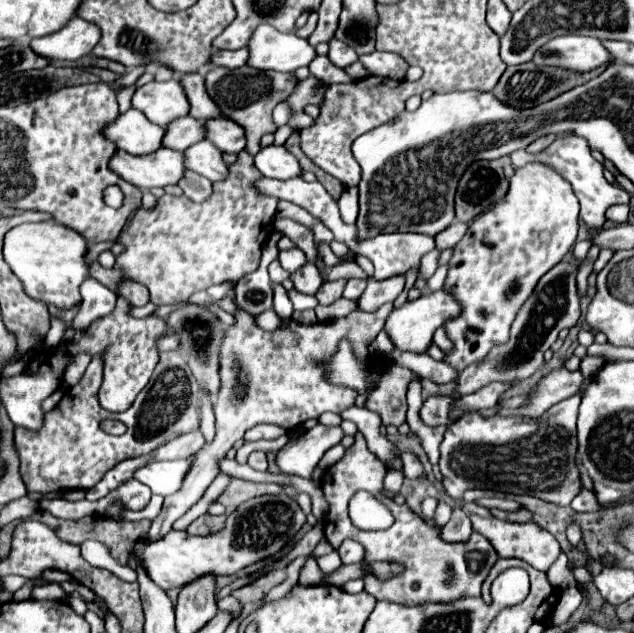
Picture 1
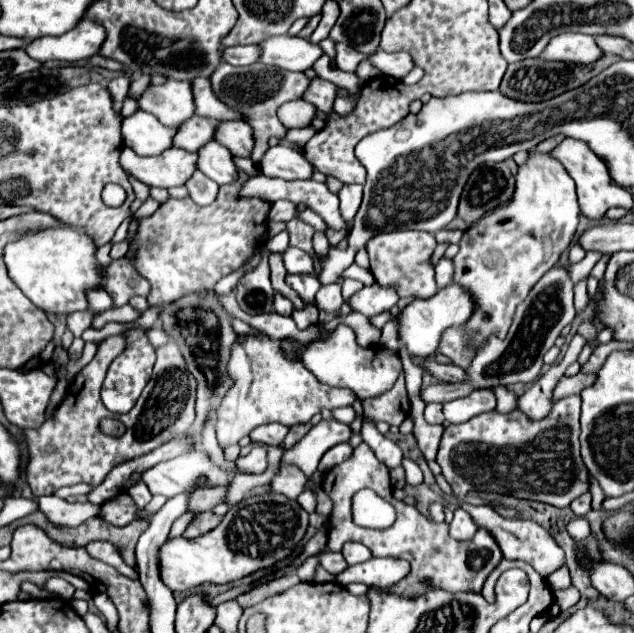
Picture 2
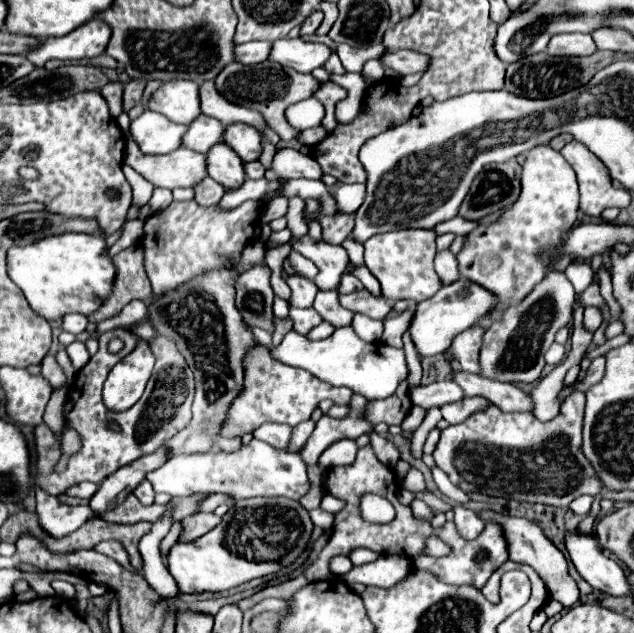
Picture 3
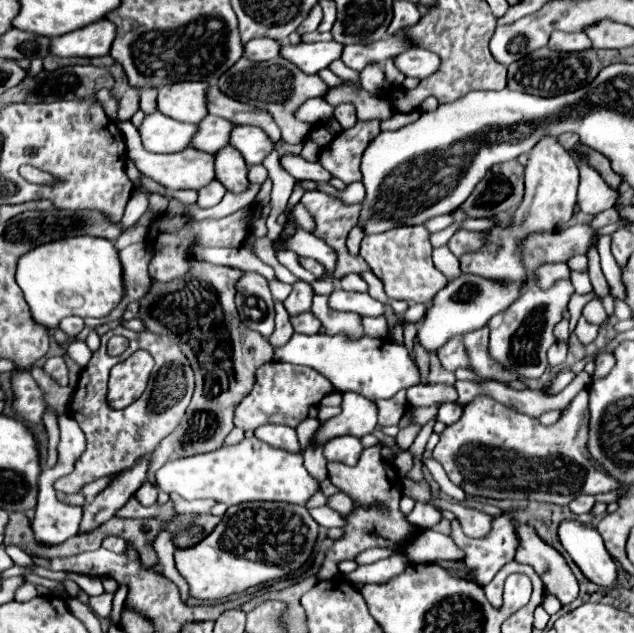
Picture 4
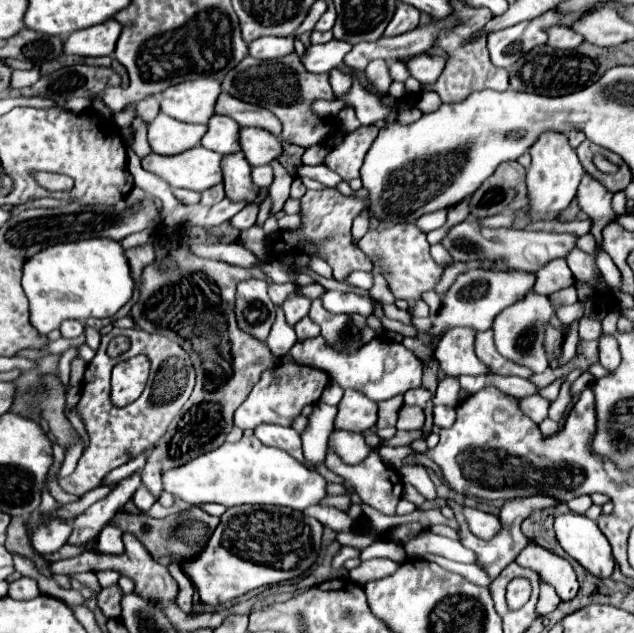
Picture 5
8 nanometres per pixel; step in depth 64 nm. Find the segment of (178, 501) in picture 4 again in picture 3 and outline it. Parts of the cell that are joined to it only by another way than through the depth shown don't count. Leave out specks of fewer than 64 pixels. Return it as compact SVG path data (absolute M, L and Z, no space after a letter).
M213 494L199 505L199 512L213 512L219 505L226 503L232 505L232 498L226 494Z

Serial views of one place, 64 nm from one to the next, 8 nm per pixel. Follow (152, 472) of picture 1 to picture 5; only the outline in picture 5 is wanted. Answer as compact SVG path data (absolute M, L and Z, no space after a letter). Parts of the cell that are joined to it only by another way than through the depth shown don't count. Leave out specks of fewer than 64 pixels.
M244 436L236 444L226 442L188 464L166 470L162 474L162 484L166 492L190 504L216 502L228 508L240 504L278 504L304 510L326 496L326 480L318 476L318 472L310 472L280 448L264 446L256 436Z

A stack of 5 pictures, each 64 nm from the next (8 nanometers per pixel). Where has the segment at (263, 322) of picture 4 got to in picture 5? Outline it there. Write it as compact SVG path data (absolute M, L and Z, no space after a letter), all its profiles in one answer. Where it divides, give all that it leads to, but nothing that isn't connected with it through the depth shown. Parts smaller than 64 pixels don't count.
M248 278L238 284L236 292L236 320L240 330L266 340L274 324L276 306L268 296L268 282L262 278Z

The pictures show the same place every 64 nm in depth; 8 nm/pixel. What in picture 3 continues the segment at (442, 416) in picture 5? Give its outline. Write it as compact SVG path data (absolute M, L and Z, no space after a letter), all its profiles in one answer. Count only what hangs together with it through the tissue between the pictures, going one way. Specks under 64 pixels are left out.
M472 396L472 398L452 402L452 404L444 404L444 406L440 406L440 412L442 412L444 420L448 420L450 424L460 424L468 416L472 416L476 412L484 412L488 406L492 406L492 402L488 398Z

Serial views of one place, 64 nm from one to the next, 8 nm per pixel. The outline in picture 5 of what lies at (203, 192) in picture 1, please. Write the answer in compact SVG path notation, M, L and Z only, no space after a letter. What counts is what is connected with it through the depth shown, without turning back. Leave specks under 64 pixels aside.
M216 184L216 186L212 186L212 188L208 188L208 190L204 190L202 192L202 204L204 206L214 206L214 204L218 204L220 200L224 198L224 186L222 184Z

